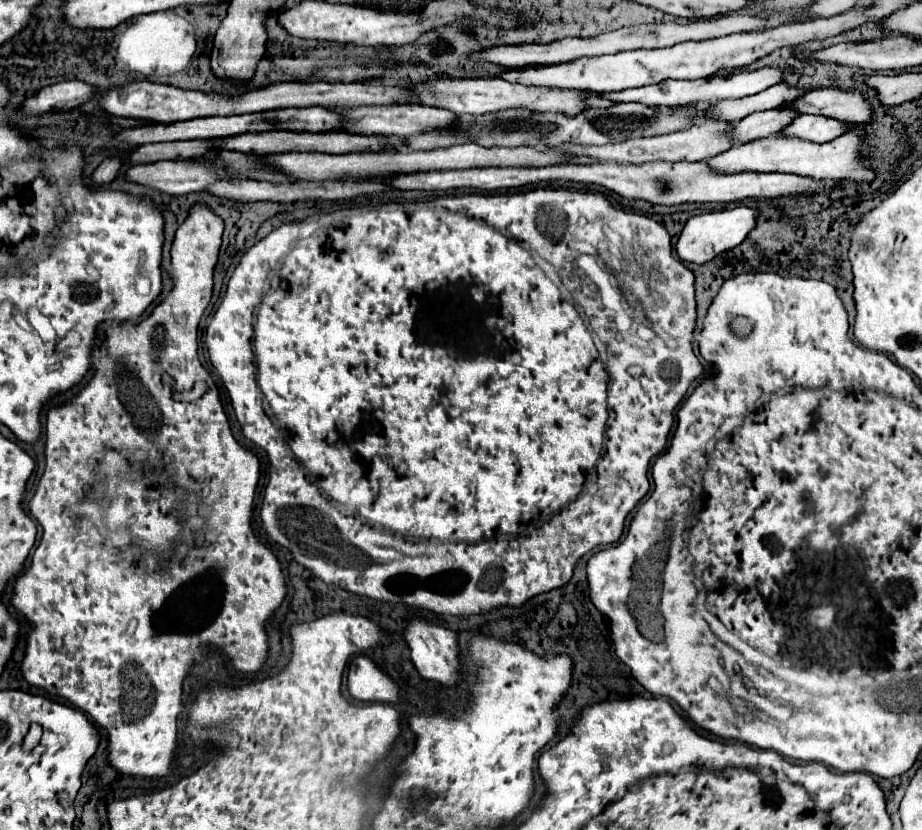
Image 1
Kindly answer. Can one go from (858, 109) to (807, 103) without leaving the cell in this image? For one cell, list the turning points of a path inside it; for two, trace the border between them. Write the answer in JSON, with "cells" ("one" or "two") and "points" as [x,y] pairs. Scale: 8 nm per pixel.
{"cells":"one","points":[[832,99]]}

